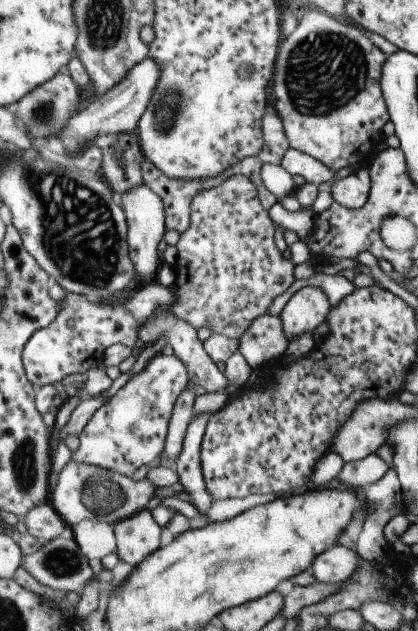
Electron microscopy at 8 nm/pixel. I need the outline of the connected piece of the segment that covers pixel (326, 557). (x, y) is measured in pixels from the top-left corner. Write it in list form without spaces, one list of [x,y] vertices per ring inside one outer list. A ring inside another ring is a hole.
[[[340,545],[327,548],[311,562],[311,575],[316,583],[341,583],[355,572],[355,554]]]

